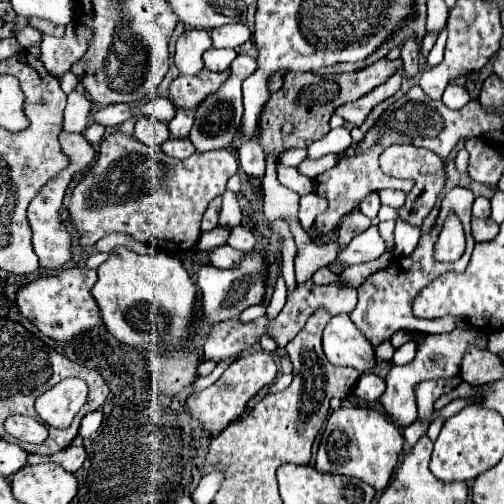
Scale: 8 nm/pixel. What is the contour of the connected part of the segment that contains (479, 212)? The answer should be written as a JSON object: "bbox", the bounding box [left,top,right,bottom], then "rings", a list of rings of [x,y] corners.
{"bbox":[473,198,491,218],"rings":[[[475,198],[475,204],[473,204],[473,216],[475,216],[475,218],[489,218],[489,214],[491,214],[489,198]]]}

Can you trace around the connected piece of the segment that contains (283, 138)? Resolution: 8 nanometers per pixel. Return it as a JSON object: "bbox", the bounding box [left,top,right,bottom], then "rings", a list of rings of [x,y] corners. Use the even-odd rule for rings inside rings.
{"bbox":[257,60,399,148],"rings":[[[379,60],[359,72],[351,74],[337,74],[331,76],[327,82],[321,86],[311,86],[311,74],[305,72],[287,72],[283,76],[283,86],[281,90],[273,92],[271,98],[265,102],[261,118],[259,118],[259,132],[257,132],[257,142],[261,146],[289,146],[289,148],[307,148],[311,142],[321,140],[329,130],[329,120],[335,112],[337,106],[359,100],[361,96],[369,94],[373,88],[383,84],[389,76],[395,74],[399,68],[399,60],[389,62],[389,60]],[[291,122],[293,132],[283,134],[281,128]]]}

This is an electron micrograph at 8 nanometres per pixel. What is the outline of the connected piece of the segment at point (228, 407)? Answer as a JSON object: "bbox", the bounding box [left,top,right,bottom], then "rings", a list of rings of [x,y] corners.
{"bbox":[187,352,277,436],"rings":[[[257,352],[257,354],[245,354],[239,360],[235,360],[225,374],[211,384],[209,388],[201,392],[193,392],[187,398],[187,412],[189,416],[197,418],[203,424],[203,432],[209,436],[215,436],[223,432],[231,422],[235,422],[247,408],[247,402],[267,384],[271,384],[277,376],[277,364],[271,354]]]}

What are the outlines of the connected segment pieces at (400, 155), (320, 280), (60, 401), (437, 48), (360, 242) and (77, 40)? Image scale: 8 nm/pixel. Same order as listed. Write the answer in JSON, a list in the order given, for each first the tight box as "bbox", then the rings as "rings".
[{"bbox":[381,144,447,226],"rings":[[[401,144],[401,146],[389,146],[389,148],[383,150],[383,154],[381,154],[381,170],[387,176],[393,176],[393,178],[411,178],[415,182],[413,190],[407,194],[405,204],[397,210],[397,216],[401,220],[413,224],[413,226],[421,226],[423,220],[427,218],[427,214],[433,210],[439,192],[445,186],[447,170],[445,170],[443,160],[437,154],[433,154],[431,150],[409,146],[409,144]]]},{"bbox":[312,267,341,285],"rings":[[[328,267],[320,268],[312,277],[312,281],[317,285],[329,285],[334,283],[340,285],[341,278],[333,273]]]},{"bbox":[35,378,87,428],"rings":[[[67,378],[37,398],[35,410],[43,424],[67,428],[87,400],[87,384],[81,378]]]},{"bbox":[426,30,447,67],"rings":[[[442,30],[426,59],[427,64],[431,67],[437,66],[443,61],[446,40],[447,32]]]},{"bbox":[339,226,389,264],"rings":[[[371,226],[369,230],[365,230],[363,234],[351,240],[351,244],[339,254],[339,260],[345,264],[363,264],[363,262],[377,260],[383,252],[389,252],[389,248],[379,236],[379,230]]]},{"bbox":[41,22,93,78],"rings":[[[71,22],[67,26],[63,38],[53,38],[42,33],[41,62],[51,74],[61,78],[77,60],[81,60],[81,56],[87,52],[85,44],[89,44],[91,38],[93,32],[77,22]]]}]

